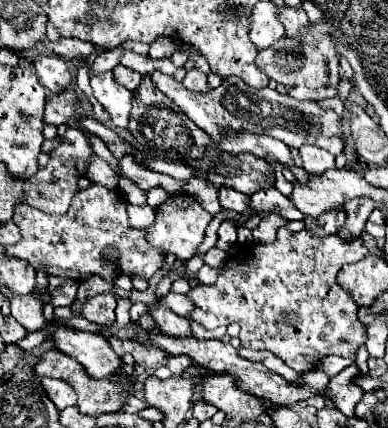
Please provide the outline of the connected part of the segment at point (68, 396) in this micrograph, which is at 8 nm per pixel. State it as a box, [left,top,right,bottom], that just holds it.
[43,379,77,411]

